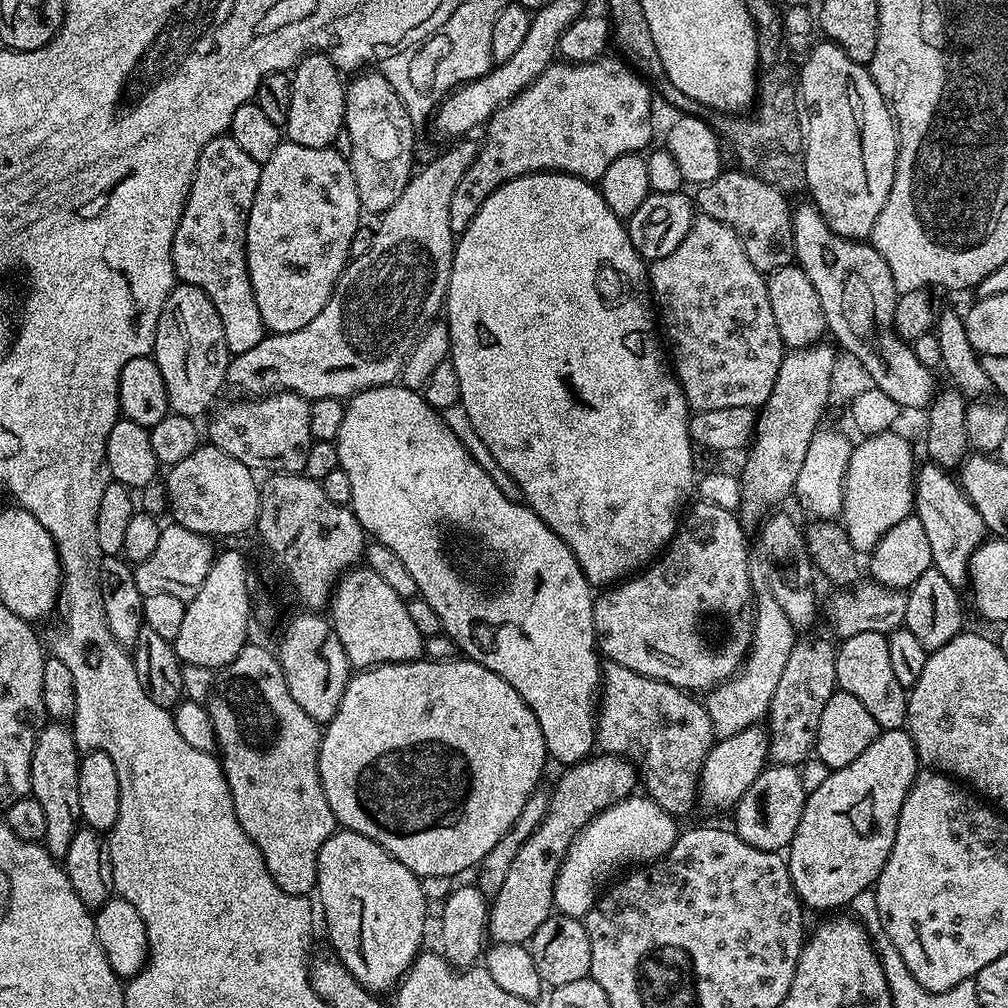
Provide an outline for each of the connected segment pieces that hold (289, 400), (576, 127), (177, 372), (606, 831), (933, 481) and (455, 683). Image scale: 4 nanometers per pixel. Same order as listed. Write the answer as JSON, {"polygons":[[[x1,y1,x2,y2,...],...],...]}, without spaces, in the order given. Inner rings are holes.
{"polygons":[[[273,392,259,398,236,399,240,400,233,404,221,403,211,413,213,416,208,428,206,424,210,443,218,450,226,450,230,458,238,458,238,462,253,470,265,468,268,474,303,473,306,454,310,454,314,443,309,401,296,392]],[[608,59,591,60,589,64,549,64,529,88,503,104,488,120,483,129,484,144,482,140,472,165,458,182,458,190,454,190,454,198,450,198,453,234,464,232,482,202,508,180,531,172,565,172,598,182,614,158,631,152,640,154,649,147,653,89,623,59]],[[180,282,172,289,158,318,152,350,158,370,162,370,162,382,166,382,171,411,200,418,204,411,207,413,217,403,216,395,228,379,230,353,222,330,222,318,218,318,214,302,210,302,198,286]],[[644,794,630,795,625,800,612,804,605,812,599,812,581,830,580,835,574,838,564,864,560,867,560,873,556,876,552,895,555,911,562,916,583,918,613,879,612,872,659,860,670,850,670,846,674,846,678,835,676,824,677,817,666,809,659,808]],[[924,462,916,469,916,503,914,515,926,529,930,541,932,567,938,569,946,582,957,586,968,584,968,567,972,555,986,539,986,529,982,514,968,501,968,495,960,487,957,477,949,469,939,468,937,464]],[[421,658,419,660,411,660,411,662,398,662,397,664,377,664,374,668,365,668,357,671,351,677,346,686,346,690,342,694,342,702,338,706,338,710,334,714,334,718,329,720,323,729,320,738,320,781,322,782,322,790,326,794,326,802,330,802,330,810,336,816,337,825,341,829,349,832,357,832,366,838,370,838,374,842,378,842,378,846,382,846,394,858,398,858,398,862,402,862,402,866,406,866,414,875,424,877,428,875,446,875,453,878,459,877,459,872,475,869,480,860,494,849,494,846,507,831,514,826,515,820,522,813,522,808,526,806,526,802,531,798,532,793,537,791,540,775,544,772,544,763,549,763,550,757,544,739,542,738,542,726,538,726,538,718,534,718,534,714,530,710,530,706,518,694,518,690,514,690,514,686,510,686,510,682,506,682,502,678,498,678,498,674,494,674,494,670,486,670,486,666,482,666,478,662,467,658,453,658,450,660,429,660]]]}

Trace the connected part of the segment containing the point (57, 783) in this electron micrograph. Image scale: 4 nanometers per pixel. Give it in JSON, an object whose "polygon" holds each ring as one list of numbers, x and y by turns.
{"polygon":[[48,722,36,735,36,745,32,755,32,791,30,795,42,802,46,813,46,834,42,841,48,853,63,858,70,850,70,842,78,827,78,770,81,753,71,727,64,722]]}

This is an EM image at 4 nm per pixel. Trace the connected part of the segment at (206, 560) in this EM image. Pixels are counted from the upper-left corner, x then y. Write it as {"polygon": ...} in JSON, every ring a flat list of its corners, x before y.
{"polygon":[[168,522,160,529,158,546,141,564,135,565,134,571,138,590,143,597,155,592,174,594,174,598,182,598,185,602,192,600,194,594,202,586,206,574,210,574,210,566,216,559,217,549,212,549,213,541,194,530,186,530,186,526]]}

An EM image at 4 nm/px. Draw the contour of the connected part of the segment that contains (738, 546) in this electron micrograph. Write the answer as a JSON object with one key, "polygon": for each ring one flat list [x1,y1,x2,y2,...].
{"polygon":[[696,502,696,505,689,510,688,517,685,520,683,517,679,521,675,536,668,543,668,547,664,549,659,559,647,565,639,574,617,583,611,591,601,591,604,593,601,596,599,593,593,599,592,613,594,614,594,630,596,631,596,642,599,651,613,664,621,664,622,666,626,666,626,670,634,670,643,676,649,676,655,680,673,684,675,688,687,690,692,694,707,693,724,681,731,679,734,674,740,671,740,666,747,657,748,648,752,645,752,634,754,631,752,625,754,620,752,609,754,604,754,599,752,600,752,576,748,573,748,548,744,545,744,535,746,535,746,530,733,509]]}

